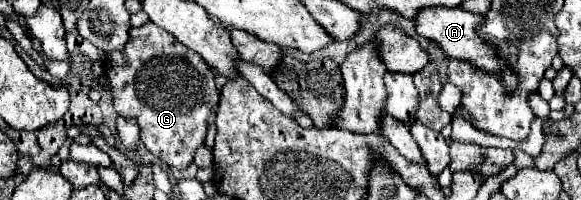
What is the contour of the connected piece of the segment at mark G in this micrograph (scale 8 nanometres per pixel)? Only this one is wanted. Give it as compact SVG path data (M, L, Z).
M147 23L129 29L125 49L107 53L105 75L111 85L115 111L139 125L145 149L171 169L185 169L193 161L195 149L205 141L207 115L219 103L209 65L171 33Z

